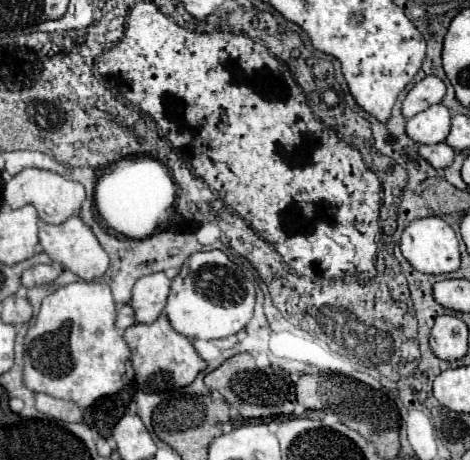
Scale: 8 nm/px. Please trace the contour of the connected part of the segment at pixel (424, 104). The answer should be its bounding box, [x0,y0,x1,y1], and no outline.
[401,77,445,119]

